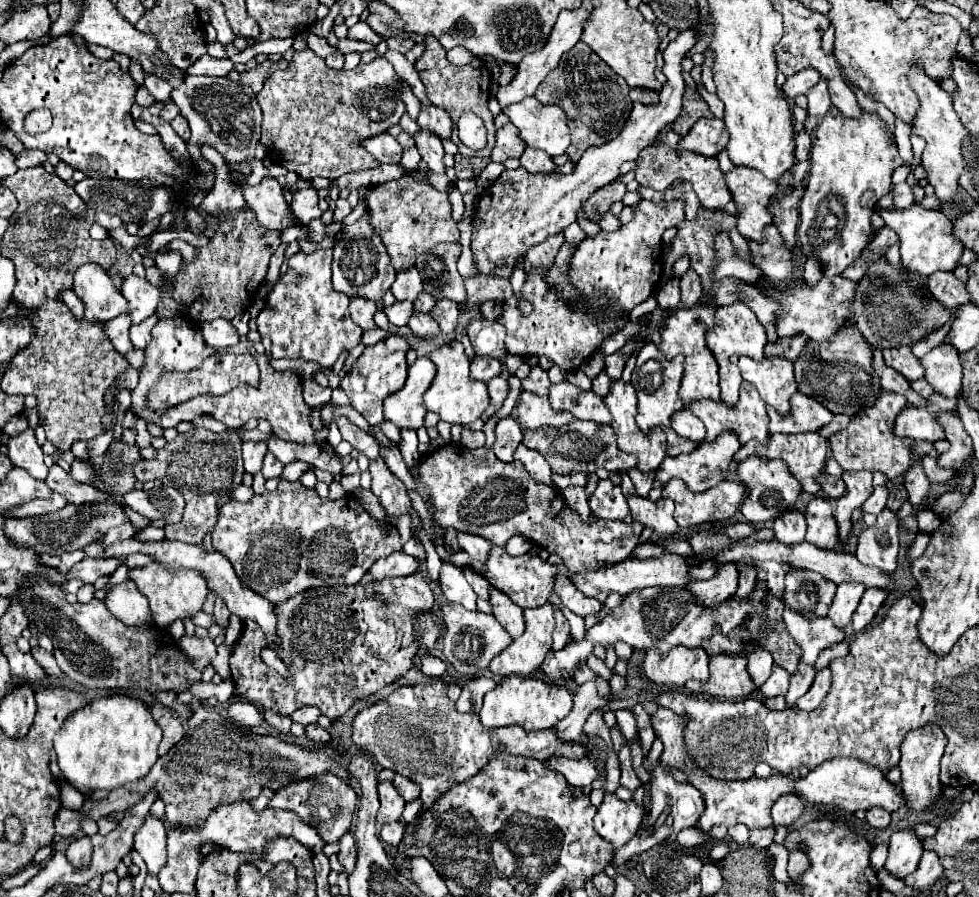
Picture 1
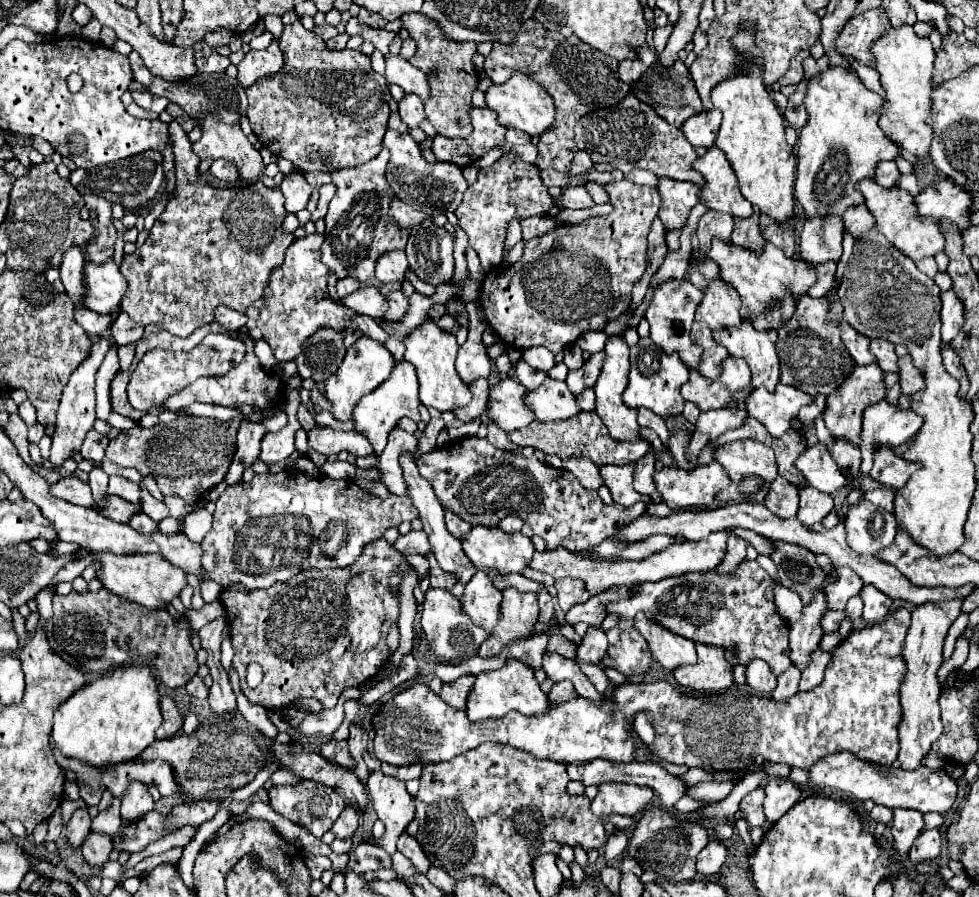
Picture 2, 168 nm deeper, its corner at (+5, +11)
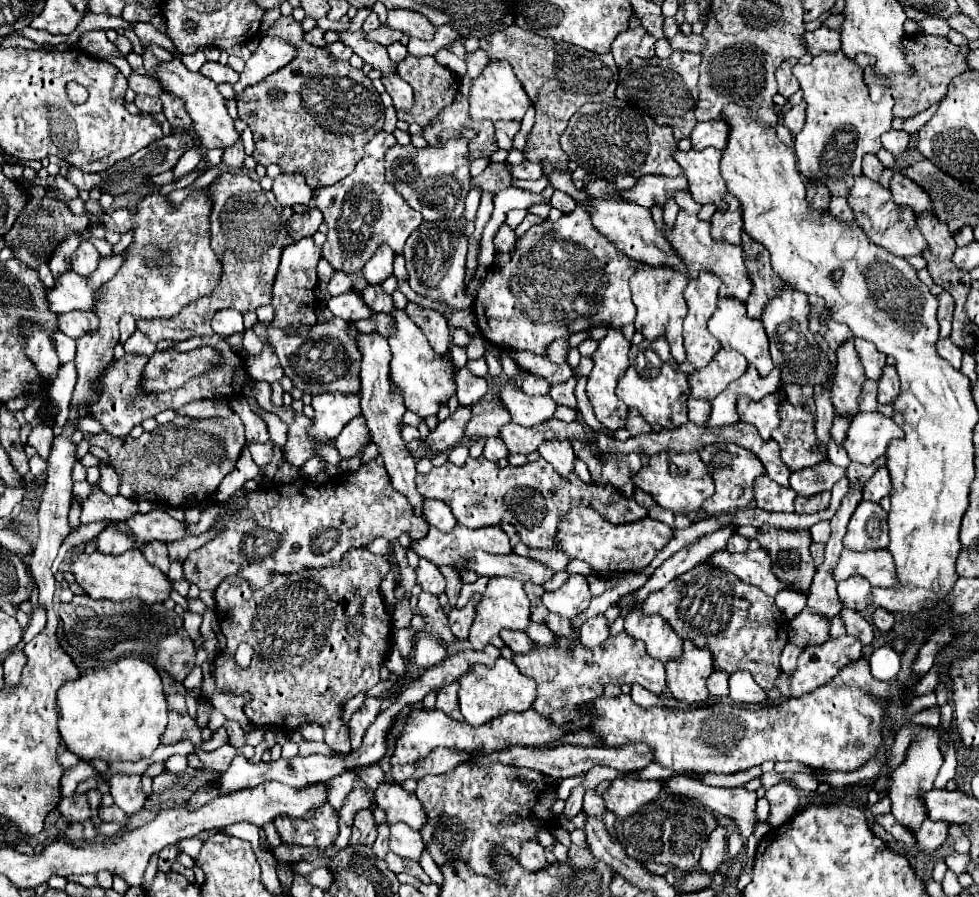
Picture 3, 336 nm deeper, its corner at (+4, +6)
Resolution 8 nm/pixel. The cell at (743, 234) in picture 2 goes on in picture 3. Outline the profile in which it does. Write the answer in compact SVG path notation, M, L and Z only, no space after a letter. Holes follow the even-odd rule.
M725 211L711 217L711 235L713 239L725 239L731 245L741 245L743 217L741 211Z

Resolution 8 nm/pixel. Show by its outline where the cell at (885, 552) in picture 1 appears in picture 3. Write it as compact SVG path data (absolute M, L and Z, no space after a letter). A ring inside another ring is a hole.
M861 501L855 509L843 545L851 551L885 549L889 545L887 511L873 501Z

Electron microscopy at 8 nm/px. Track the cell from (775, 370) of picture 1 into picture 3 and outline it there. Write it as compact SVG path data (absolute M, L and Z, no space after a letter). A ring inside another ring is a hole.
M719 299L719 307L717 307L715 315L709 319L707 327L709 327L709 333L715 339L719 339L723 345L733 347L751 365L755 365L755 369L759 371L761 377L767 377L773 371L773 361L771 361L771 355L769 355L769 337L765 333L765 327L759 319L751 319L747 315L743 303L737 303L737 299Z

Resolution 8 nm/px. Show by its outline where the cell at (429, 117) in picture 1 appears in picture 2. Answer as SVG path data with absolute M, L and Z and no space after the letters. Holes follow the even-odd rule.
M386 54L386 80L390 84L398 84L402 90L418 94L422 100L428 98L428 76L422 74L418 68L414 68L408 60L396 54Z

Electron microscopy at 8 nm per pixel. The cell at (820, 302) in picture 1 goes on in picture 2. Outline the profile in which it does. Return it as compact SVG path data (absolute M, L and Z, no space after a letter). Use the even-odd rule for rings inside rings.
M720 238L712 240L712 248L708 250L708 258L714 260L720 266L720 276L724 282L730 282L734 290L738 292L742 306L740 306L740 316L754 320L760 312L766 312L774 302L782 300L786 294L790 294L794 300L804 296L808 288L816 282L816 272L814 268L796 258L786 258L784 252L770 242L764 246L762 254L756 256L752 250L744 250L740 246L732 246Z

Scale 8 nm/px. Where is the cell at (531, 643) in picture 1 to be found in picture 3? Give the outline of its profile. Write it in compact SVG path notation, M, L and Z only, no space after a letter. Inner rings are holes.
M493 577L483 593L479 607L477 607L477 619L471 627L469 643L473 645L475 651L483 651L491 643L491 637L499 635L503 627L515 629L515 631L527 631L529 623L531 623L529 597L523 589L523 583L517 579L509 579L509 577Z

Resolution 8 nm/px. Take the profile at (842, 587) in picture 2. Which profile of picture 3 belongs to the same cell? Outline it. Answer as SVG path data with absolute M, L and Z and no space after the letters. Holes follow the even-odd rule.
M853 575L837 585L839 601L843 607L855 609L855 611L865 611L869 607L869 595L871 595L871 585L865 577Z

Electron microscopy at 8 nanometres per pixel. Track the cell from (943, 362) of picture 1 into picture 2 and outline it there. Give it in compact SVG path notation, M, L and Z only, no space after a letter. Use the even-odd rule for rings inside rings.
M908 356L898 358L898 374L900 374L900 392L902 394L916 394L924 388L924 374L914 368L912 360Z

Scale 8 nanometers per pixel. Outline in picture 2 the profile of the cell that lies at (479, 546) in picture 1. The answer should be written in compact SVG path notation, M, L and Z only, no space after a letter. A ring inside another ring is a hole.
M446 510L446 512L444 512L444 518L446 518L446 528L448 528L456 538L462 538L462 536L470 530L470 524L466 524L462 518L458 518L458 514L454 514L452 510Z

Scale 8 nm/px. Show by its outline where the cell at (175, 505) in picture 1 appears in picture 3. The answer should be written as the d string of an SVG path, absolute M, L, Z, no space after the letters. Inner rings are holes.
M107 463L101 465L101 479L99 479L99 485L101 485L101 489L103 489L107 495L111 495L111 497L119 495L119 485L121 485L121 481L119 481L115 469L113 469L111 465L107 465Z

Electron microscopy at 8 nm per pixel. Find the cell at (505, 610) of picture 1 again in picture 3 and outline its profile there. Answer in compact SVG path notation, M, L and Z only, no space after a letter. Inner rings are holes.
M475 593L475 595L471 595L471 599L467 601L465 607L461 607L461 609L453 607L449 611L449 625L451 625L451 631L457 635L457 639L465 641L469 637L469 627L475 621L479 601L481 601L481 593Z

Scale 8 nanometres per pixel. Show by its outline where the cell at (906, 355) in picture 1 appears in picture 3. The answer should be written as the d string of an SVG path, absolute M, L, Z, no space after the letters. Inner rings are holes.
M855 339L855 349L861 357L861 363L865 367L865 373L869 379L881 379L883 367L885 367L885 355L877 351L877 347L865 339Z

